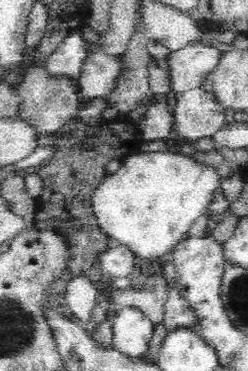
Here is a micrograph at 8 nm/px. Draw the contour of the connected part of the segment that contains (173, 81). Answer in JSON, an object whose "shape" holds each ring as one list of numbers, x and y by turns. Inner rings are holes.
{"shape":[[202,42,171,51,164,59,170,91,178,95,192,87,200,87,205,76,214,70,218,58,220,51]]}

